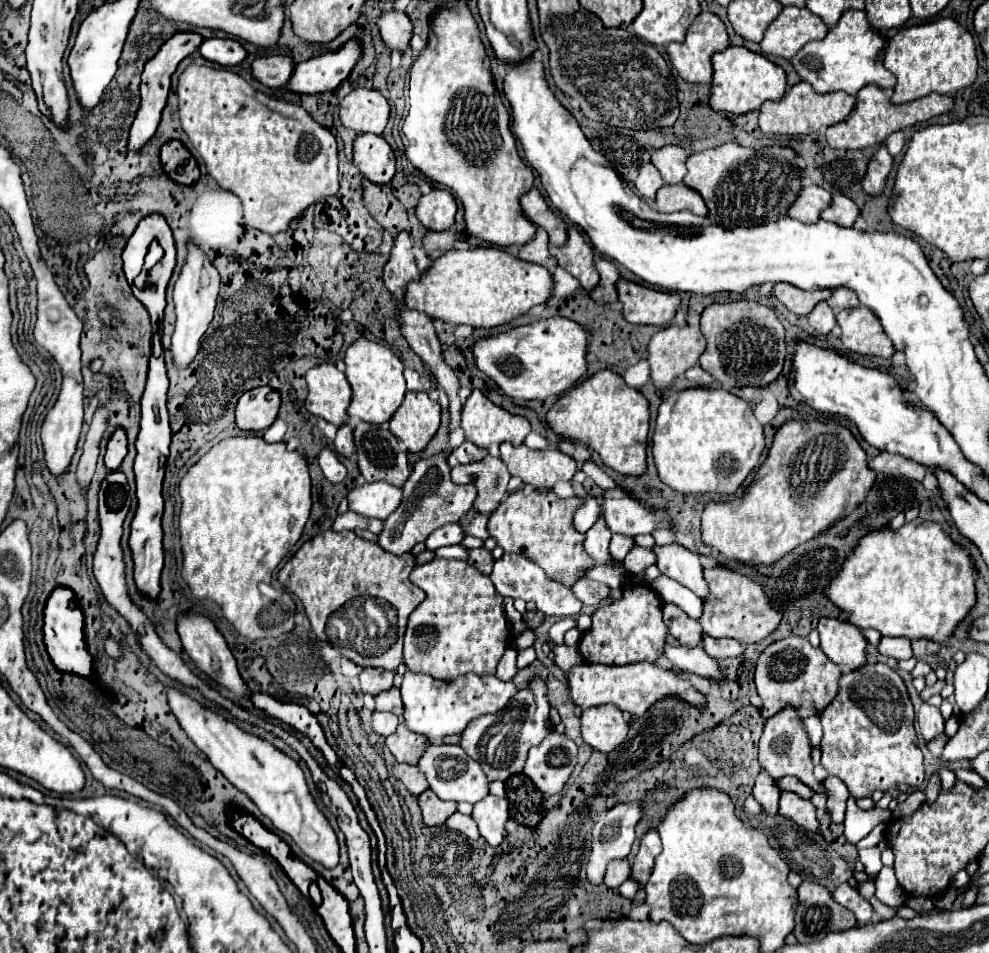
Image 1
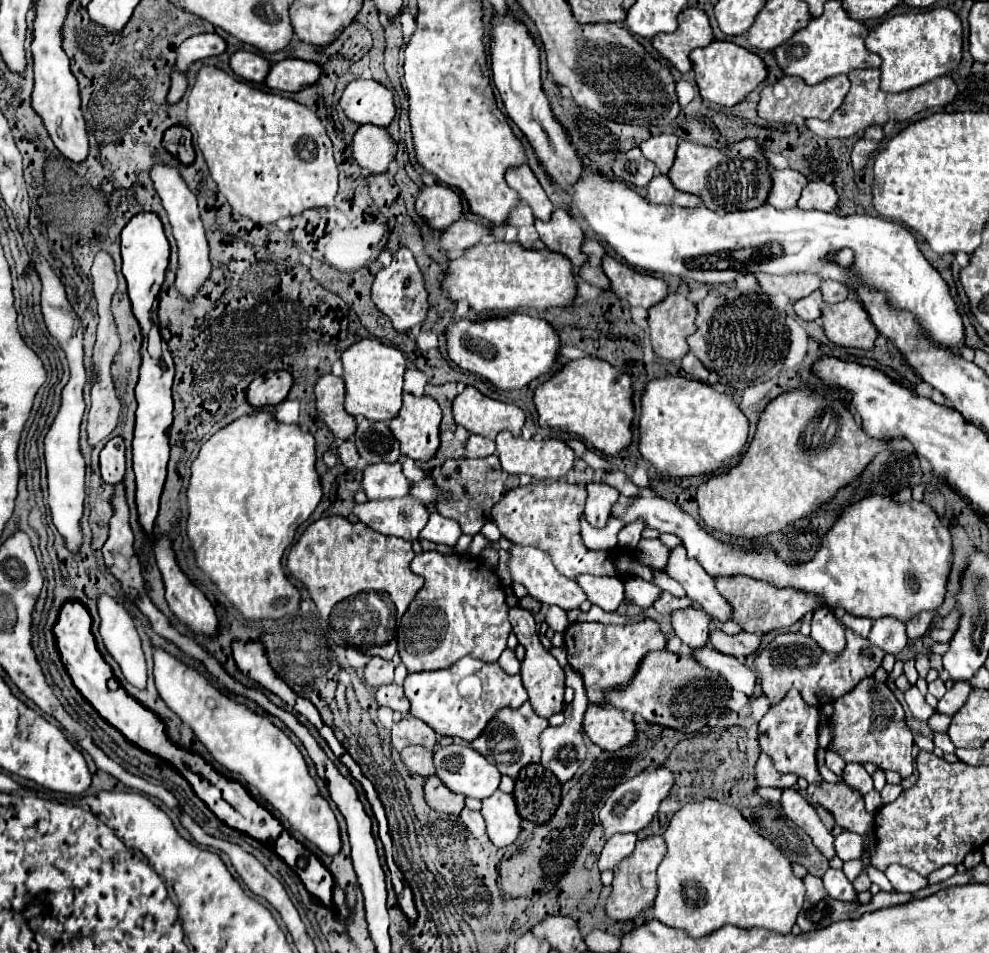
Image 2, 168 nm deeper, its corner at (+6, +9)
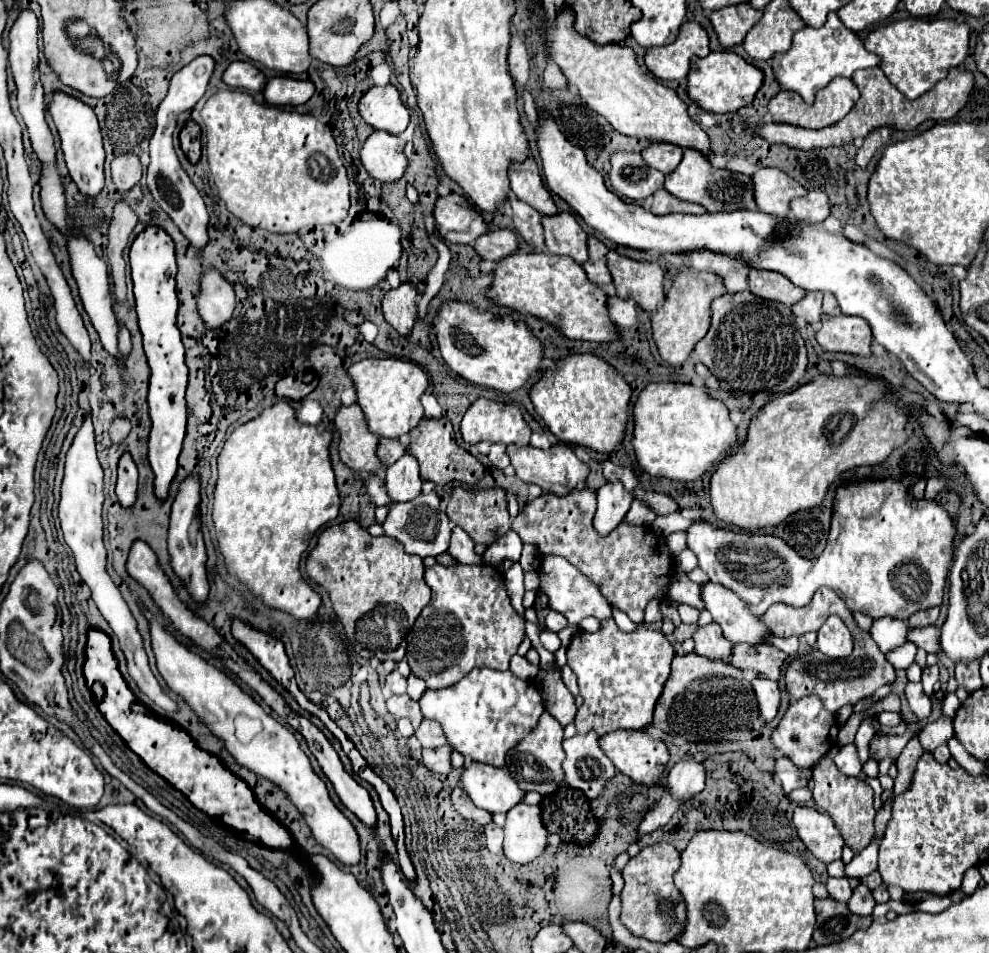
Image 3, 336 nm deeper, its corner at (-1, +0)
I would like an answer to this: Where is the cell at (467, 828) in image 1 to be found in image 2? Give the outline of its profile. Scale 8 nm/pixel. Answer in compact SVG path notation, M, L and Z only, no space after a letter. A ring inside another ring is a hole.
M462 810L460 814L462 822L468 826L468 830L472 832L472 836L482 836L486 832L486 822L484 822L484 816L480 812L474 812L474 810Z

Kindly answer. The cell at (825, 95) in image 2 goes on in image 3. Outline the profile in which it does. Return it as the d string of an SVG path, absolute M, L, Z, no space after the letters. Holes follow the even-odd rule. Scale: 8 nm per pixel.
M837 77L837 79L833 79L833 83L829 83L827 87L823 87L817 93L815 103L811 103L811 105L807 105L801 99L801 95L793 93L793 91L779 91L769 101L769 115L771 115L771 121L775 121L775 123L789 123L789 125L805 127L805 129L823 129L823 127L829 127L829 125L841 121L849 113L849 109L857 103L857 99L859 99L857 85L851 79Z

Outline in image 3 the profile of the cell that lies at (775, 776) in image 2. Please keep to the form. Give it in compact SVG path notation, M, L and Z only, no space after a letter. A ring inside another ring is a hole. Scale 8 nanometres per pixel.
M779 757L775 761L775 779L781 783L785 795L791 793L793 789L805 787L807 781L811 779L811 771L809 769L797 769L787 757Z

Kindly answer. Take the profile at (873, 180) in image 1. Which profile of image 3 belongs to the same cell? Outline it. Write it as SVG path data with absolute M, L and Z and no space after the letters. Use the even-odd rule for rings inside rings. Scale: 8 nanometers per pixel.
M879 127L879 129L875 129L875 131L871 131L867 137L865 137L865 143L863 143L863 147L859 149L859 153L857 153L857 165L859 167L867 167L869 165L869 161L871 161L871 157L875 155L875 151L877 149L881 149L881 147L885 147L887 143L889 143L889 129L887 127Z

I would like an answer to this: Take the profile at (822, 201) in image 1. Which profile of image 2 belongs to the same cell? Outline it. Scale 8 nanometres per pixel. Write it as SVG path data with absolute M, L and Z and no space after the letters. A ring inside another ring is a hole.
M784 168L784 170L772 170L770 178L772 178L772 190L770 190L766 202L778 210L796 208L798 194L802 192L804 184L808 182L806 176L802 176L796 170Z

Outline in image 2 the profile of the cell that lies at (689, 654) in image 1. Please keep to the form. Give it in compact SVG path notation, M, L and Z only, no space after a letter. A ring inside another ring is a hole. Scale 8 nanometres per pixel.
M700 648L694 650L694 656L698 658L698 662L702 662L708 670L714 670L718 674L722 674L726 678L726 682L730 682L730 686L734 690L744 692L746 696L754 694L754 686L756 686L756 672L752 668L748 668L746 664L742 664L738 658L734 656L726 656L720 654L716 650L708 650L708 648Z

